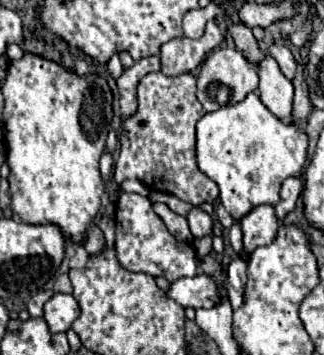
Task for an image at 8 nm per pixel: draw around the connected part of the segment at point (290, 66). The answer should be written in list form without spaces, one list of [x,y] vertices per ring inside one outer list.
[[[275,42],[275,44],[271,44],[271,46],[267,48],[267,52],[269,52],[269,56],[273,56],[273,58],[277,60],[277,64],[279,64],[279,68],[281,68],[281,72],[285,74],[285,78],[293,80],[293,78],[295,78],[295,72],[297,72],[297,62],[295,62],[291,50],[289,50],[285,44]]]

